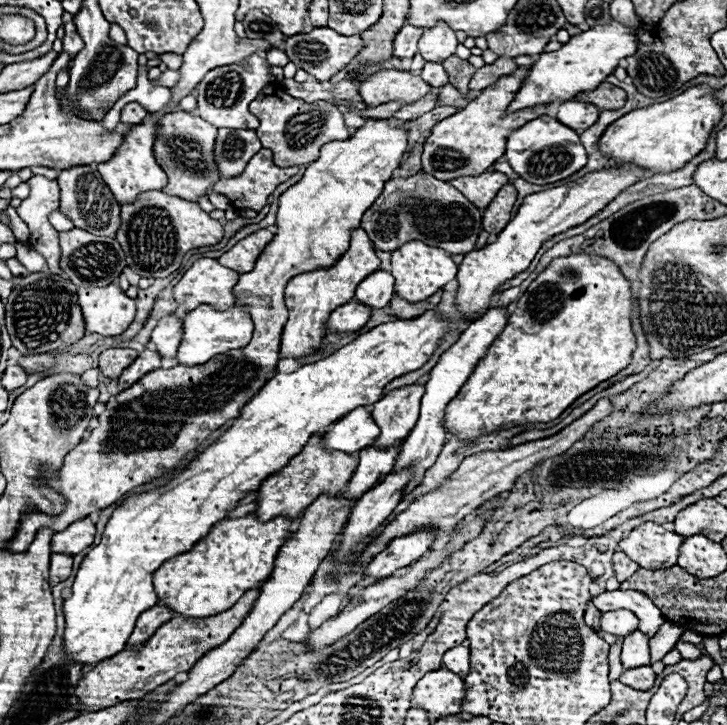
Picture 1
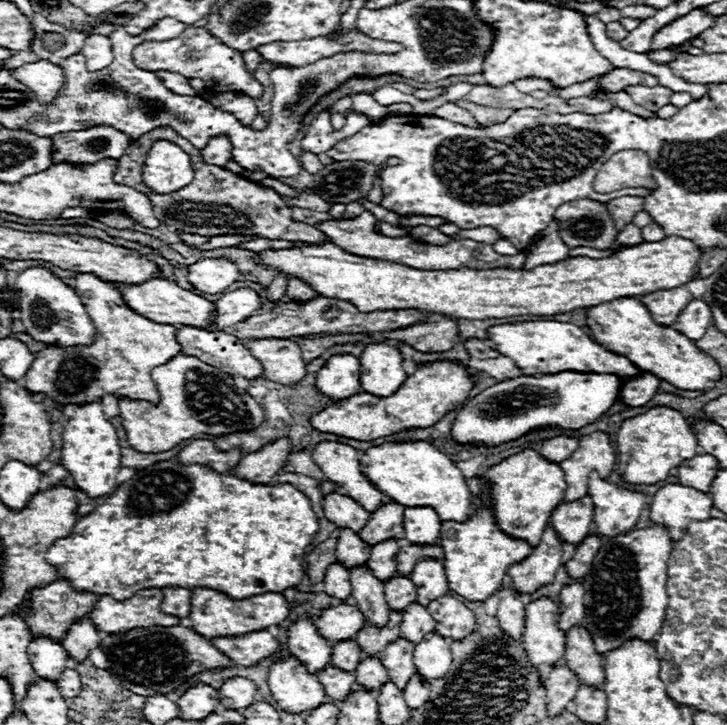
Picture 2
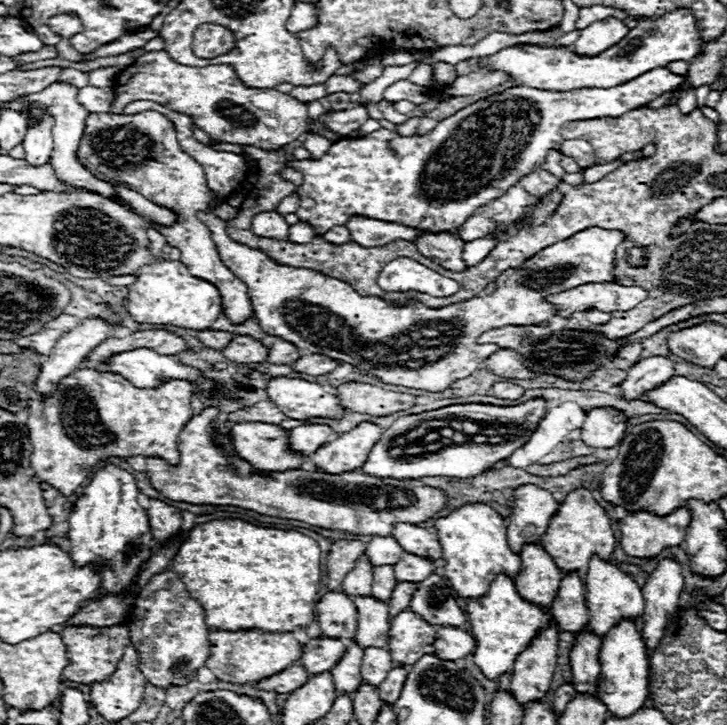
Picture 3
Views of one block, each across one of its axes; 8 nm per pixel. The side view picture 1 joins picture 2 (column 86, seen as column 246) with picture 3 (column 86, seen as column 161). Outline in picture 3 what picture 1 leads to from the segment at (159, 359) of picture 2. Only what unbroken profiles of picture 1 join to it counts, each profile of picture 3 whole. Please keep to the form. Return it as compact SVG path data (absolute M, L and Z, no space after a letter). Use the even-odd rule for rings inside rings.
M76 370L74 374L66 376L56 394L46 400L32 400L28 404L28 434L32 440L32 456L30 468L34 476L52 488L56 488L62 496L72 496L74 490L88 478L94 464L106 458L132 458L132 456L146 456L146 458L162 458L168 464L176 466L180 460L178 452L178 434L190 420L190 398L192 398L192 384L186 380L170 380L158 388L136 388L120 374L112 372L96 372L96 370Z

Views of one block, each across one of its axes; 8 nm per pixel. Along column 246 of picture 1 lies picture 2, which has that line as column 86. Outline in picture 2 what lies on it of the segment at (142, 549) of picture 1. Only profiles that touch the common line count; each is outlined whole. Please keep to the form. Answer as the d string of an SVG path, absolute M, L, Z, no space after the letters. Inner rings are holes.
M88 402L74 408L74 416L64 424L62 432L62 466L76 480L76 486L90 498L100 498L116 490L116 474L120 472L120 444L112 422L102 414L100 402Z

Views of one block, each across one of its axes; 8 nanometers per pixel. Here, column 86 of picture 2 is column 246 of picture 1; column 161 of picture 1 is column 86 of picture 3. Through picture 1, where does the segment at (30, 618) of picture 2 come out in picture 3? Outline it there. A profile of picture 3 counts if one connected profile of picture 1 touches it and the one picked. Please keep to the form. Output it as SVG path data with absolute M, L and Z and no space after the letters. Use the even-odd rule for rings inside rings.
M122 624L108 626L108 628L90 628L90 626L80 626L80 628L64 628L60 632L64 644L66 644L66 658L68 666L64 668L64 678L78 682L78 684L94 684L94 682L104 682L110 678L124 654L124 648L130 644L128 628Z

